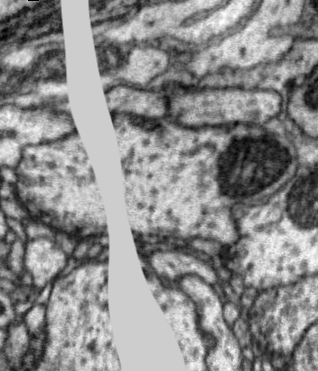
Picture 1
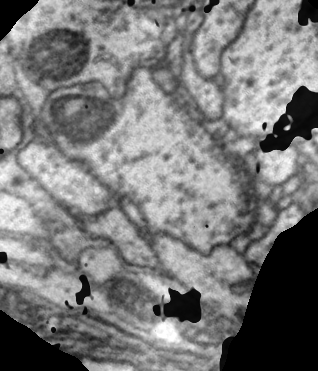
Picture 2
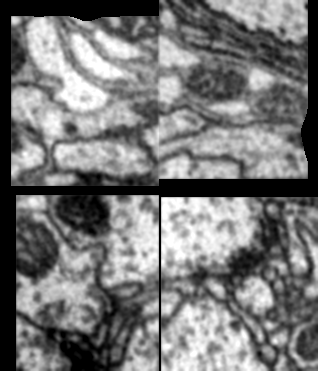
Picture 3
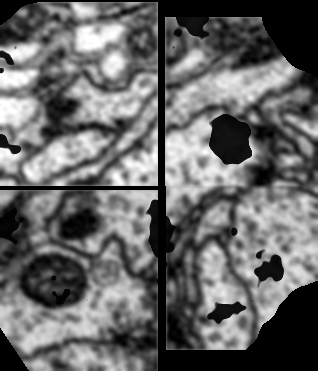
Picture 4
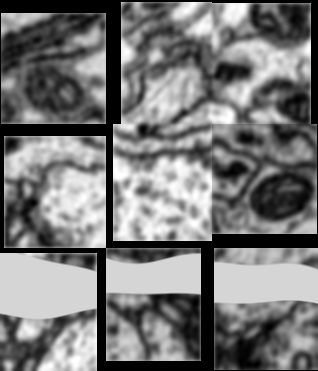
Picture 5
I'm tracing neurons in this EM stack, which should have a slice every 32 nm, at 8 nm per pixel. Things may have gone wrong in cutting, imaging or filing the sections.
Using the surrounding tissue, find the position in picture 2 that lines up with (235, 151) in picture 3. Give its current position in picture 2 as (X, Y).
(191, 260)

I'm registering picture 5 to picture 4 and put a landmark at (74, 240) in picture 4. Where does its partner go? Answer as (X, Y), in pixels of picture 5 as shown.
(240, 178)

